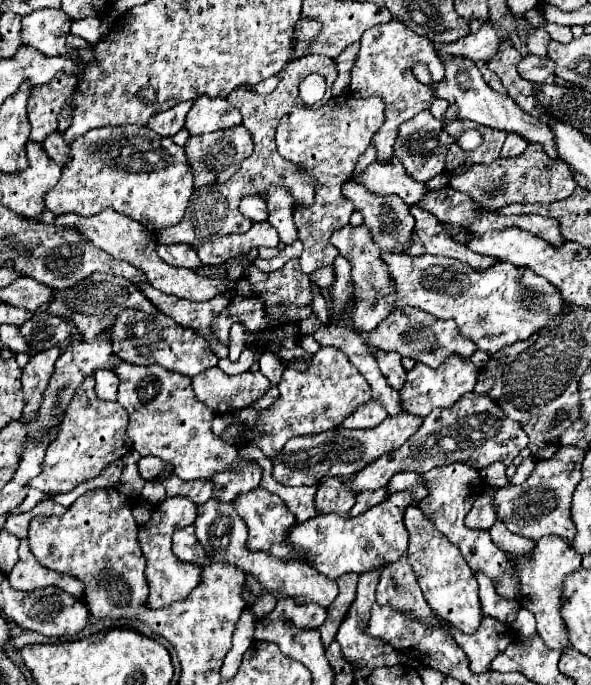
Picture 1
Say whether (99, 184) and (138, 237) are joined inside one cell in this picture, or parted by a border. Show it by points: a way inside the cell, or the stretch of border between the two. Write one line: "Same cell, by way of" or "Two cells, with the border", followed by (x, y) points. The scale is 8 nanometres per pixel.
Two cells, with the border (56, 215), (73, 213), (79, 216), (91, 217), (111, 209), (127, 216), (127, 218), (136, 220), (147, 230), (155, 232)

